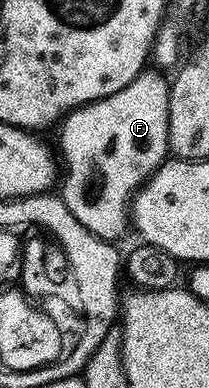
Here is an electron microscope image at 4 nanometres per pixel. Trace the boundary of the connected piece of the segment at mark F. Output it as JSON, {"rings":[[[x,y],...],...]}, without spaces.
{"rings":[[[150,68],[144,74],[139,74],[131,83],[120,85],[117,92],[113,92],[113,96],[108,98],[102,98],[96,102],[89,103],[88,106],[81,106],[77,110],[71,111],[70,114],[66,115],[62,119],[61,125],[58,127],[59,130],[59,146],[58,149],[61,151],[61,186],[63,182],[63,199],[61,199],[62,205],[69,208],[69,212],[73,212],[73,216],[77,216],[77,220],[81,220],[81,224],[85,224],[85,228],[89,228],[89,232],[93,232],[98,238],[106,238],[108,240],[119,240],[126,230],[129,230],[129,207],[131,204],[132,197],[139,187],[150,178],[154,170],[162,162],[167,161],[169,157],[169,147],[167,144],[167,117],[169,116],[169,82],[165,77],[162,78],[160,71],[155,68]]]}

